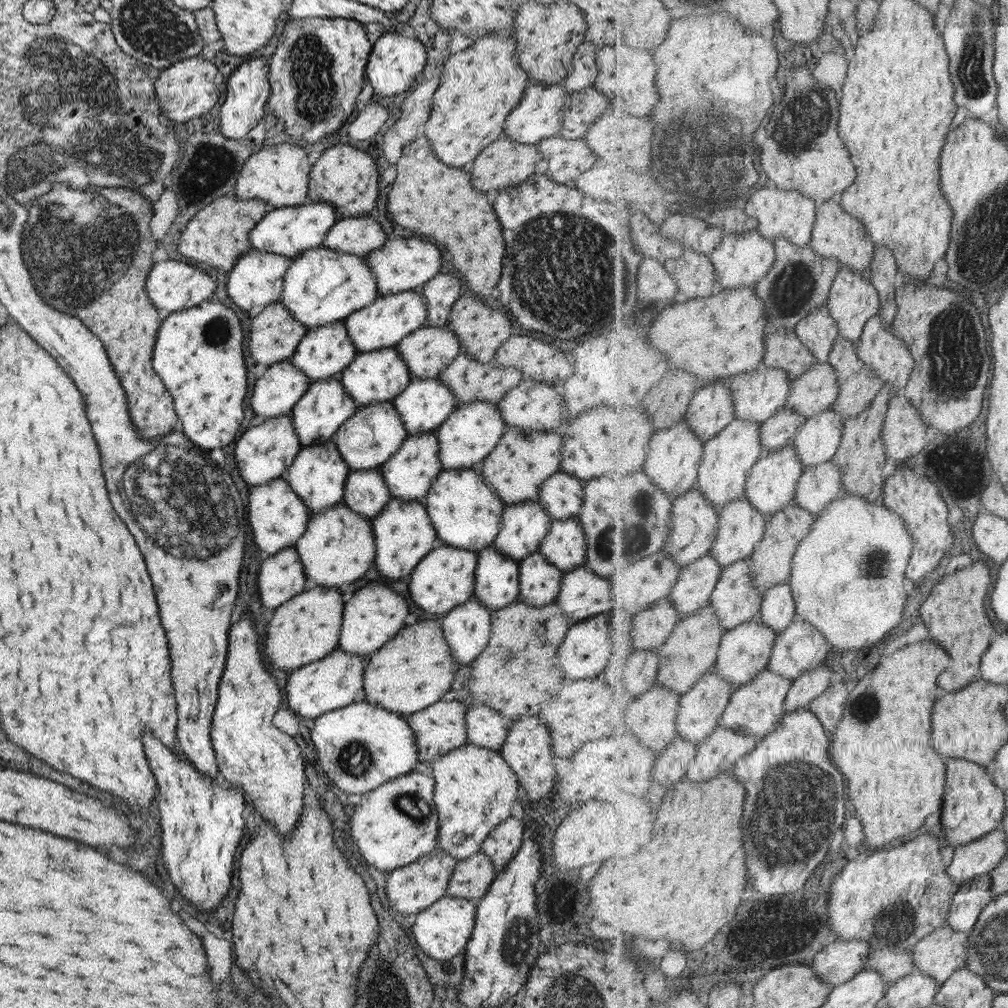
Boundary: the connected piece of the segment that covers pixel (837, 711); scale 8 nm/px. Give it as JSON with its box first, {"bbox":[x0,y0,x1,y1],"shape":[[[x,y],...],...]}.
{"bbox":[808,678,851,734],"shape":[[[836,678],[832,686],[808,706],[808,709],[821,720],[823,728],[830,734],[833,734],[843,721],[843,712],[851,689],[850,685]]]}

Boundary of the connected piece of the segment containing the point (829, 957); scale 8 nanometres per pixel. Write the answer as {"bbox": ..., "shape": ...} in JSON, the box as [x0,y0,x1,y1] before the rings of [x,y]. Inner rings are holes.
{"bbox":[813,937,872,988],"shape":[[[833,937],[821,952],[814,956],[813,970],[821,980],[827,981],[834,988],[860,974],[872,952],[872,944],[869,941],[848,941]]]}

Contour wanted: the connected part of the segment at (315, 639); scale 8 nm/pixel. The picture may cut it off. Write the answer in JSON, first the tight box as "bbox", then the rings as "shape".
{"bbox":[261,586,343,671],"shape":[[[316,586],[293,595],[273,612],[265,626],[265,641],[261,650],[269,667],[295,671],[304,664],[319,660],[338,646],[343,602],[336,587]]]}

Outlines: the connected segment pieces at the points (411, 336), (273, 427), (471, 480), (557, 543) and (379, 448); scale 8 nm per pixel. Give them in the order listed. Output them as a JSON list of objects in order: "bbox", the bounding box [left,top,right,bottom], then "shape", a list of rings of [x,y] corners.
[{"bbox":[395,324,459,378],"shape":[[[423,324],[406,334],[395,346],[405,361],[410,378],[437,378],[438,374],[459,355],[459,339],[447,326]]]},{"bbox":[235,412,301,488],"shape":[[[291,412],[283,416],[253,422],[236,441],[235,462],[241,478],[249,484],[249,488],[282,476],[299,452],[301,446],[290,415]]]},{"bbox":[421,468,504,552],"shape":[[[470,468],[441,470],[421,503],[443,545],[478,552],[491,546],[502,519],[504,504],[495,495],[483,477]]]},{"bbox":[537,518,586,573],"shape":[[[575,518],[552,520],[537,551],[562,573],[582,566],[586,542],[580,522]]]},{"bbox":[333,401,408,471],"shape":[[[385,401],[369,406],[358,407],[333,435],[339,454],[349,471],[362,471],[379,468],[393,455],[408,435],[392,402]]]}]

